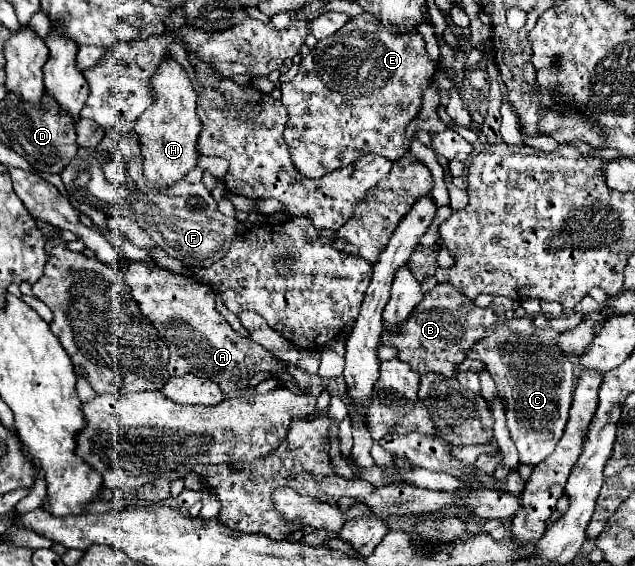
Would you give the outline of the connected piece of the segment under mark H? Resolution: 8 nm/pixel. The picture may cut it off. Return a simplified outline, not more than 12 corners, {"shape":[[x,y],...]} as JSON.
{"shape":[[166,59],[134,131],[144,177],[170,187],[198,165],[186,71]]}

